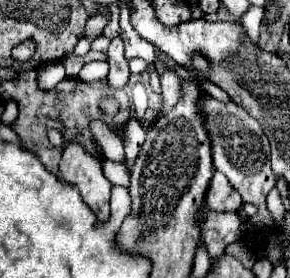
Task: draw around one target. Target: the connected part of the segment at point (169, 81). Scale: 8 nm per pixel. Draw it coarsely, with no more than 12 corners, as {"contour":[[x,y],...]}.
{"contour":[[175,72],[161,74],[161,112],[177,104],[181,78]]}

